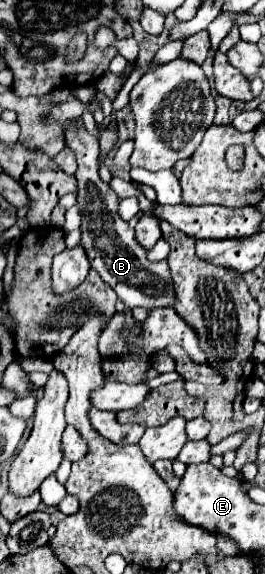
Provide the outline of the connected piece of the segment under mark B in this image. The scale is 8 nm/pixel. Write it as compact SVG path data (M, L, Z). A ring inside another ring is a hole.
M67 130L67 146L77 154L77 206L81 210L81 246L87 252L91 268L117 292L119 300L127 308L141 306L145 310L167 308L175 304L175 288L171 286L171 272L167 260L149 262L145 248L135 242L135 234L129 224L119 216L121 198L99 178L99 140L87 130Z

